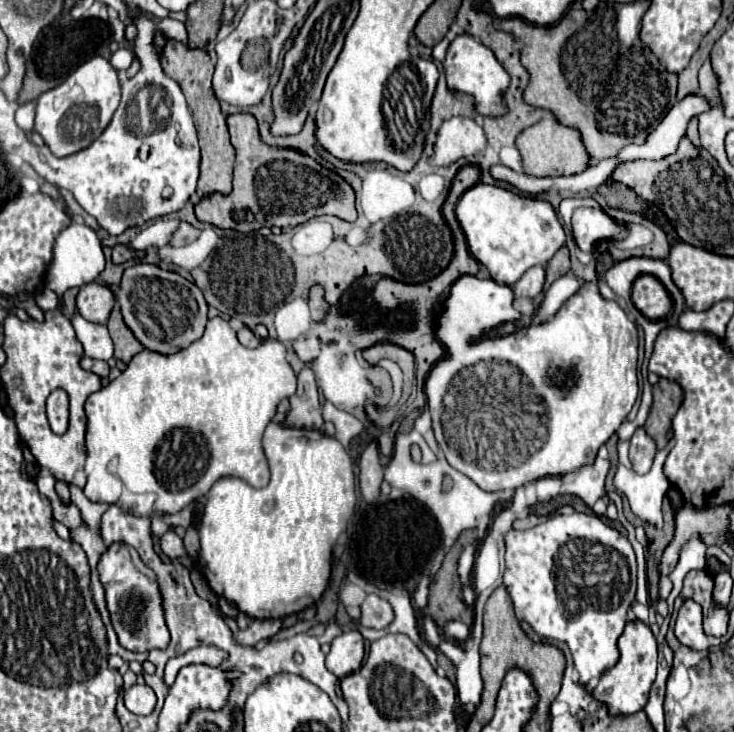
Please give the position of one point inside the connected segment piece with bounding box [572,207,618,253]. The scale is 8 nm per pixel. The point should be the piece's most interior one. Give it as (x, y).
(588, 223)

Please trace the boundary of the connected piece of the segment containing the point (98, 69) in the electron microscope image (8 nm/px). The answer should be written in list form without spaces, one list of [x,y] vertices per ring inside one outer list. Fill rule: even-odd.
[[[92,57],[66,77],[56,89],[38,97],[34,129],[42,135],[44,143],[56,157],[66,157],[88,147],[110,123],[112,113],[120,103],[118,71],[104,57]],[[66,125],[70,125],[70,137],[66,137]]]

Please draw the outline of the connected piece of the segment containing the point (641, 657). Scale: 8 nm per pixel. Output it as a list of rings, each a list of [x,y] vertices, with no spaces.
[[[640,619],[628,621],[624,625],[624,633],[618,637],[618,649],[620,649],[620,661],[616,661],[616,665],[612,665],[612,669],[608,669],[608,673],[600,677],[600,683],[592,693],[598,701],[608,705],[610,713],[630,715],[644,709],[650,687],[656,679],[656,659],[658,659],[656,637],[650,631],[650,627]]]

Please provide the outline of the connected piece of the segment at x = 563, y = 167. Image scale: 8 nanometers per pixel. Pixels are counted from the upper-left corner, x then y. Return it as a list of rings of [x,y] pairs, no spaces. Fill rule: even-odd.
[[[554,117],[542,119],[536,125],[524,129],[518,135],[516,145],[518,145],[520,153],[522,153],[526,173],[530,173],[534,177],[576,175],[576,173],[582,173],[590,165],[590,155],[584,149],[580,131],[578,129],[572,129],[572,127],[566,127],[566,125],[560,125]]]

